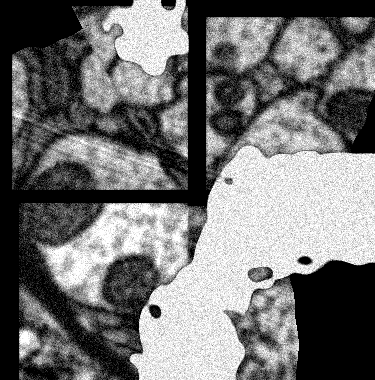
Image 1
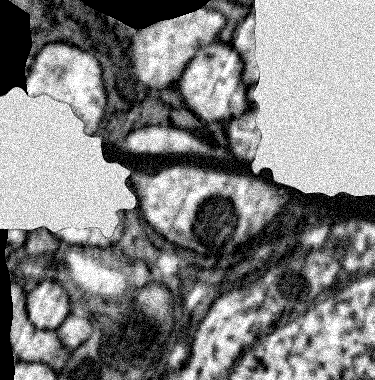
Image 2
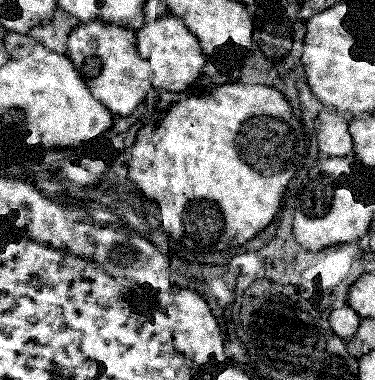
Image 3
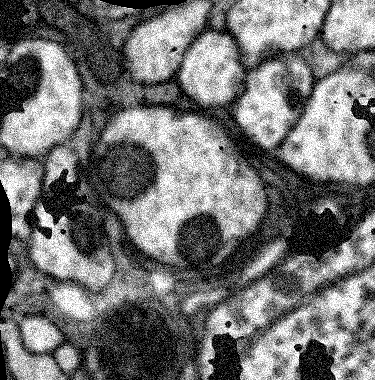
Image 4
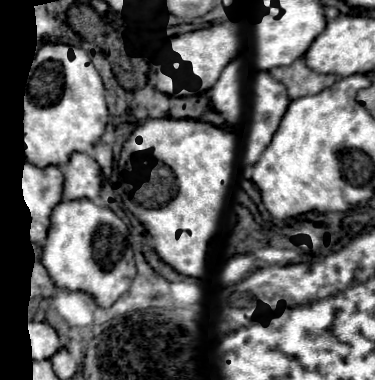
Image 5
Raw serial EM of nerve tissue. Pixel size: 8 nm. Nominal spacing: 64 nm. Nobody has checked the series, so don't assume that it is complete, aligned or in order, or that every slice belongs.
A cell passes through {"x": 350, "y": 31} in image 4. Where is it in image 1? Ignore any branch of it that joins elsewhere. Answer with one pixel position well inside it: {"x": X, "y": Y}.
{"x": 307, "y": 48}

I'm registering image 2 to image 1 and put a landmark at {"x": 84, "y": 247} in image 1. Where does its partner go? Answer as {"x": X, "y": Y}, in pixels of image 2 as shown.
{"x": 174, "y": 180}

